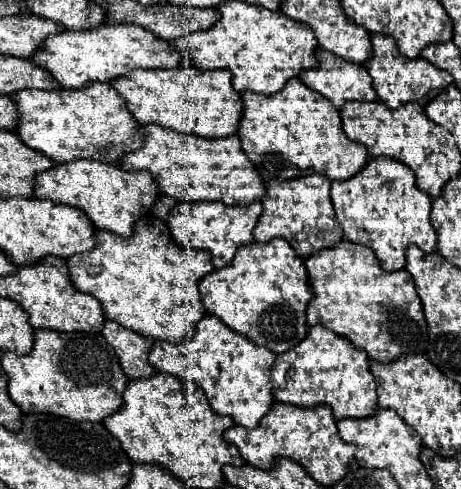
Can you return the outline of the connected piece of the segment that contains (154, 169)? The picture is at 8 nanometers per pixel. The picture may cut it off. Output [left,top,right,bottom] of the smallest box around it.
[121,123,265,205]

